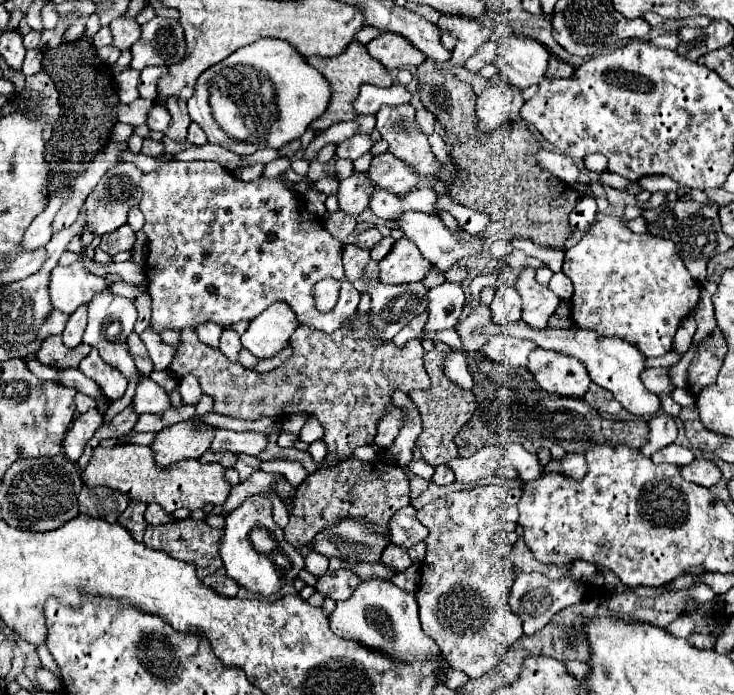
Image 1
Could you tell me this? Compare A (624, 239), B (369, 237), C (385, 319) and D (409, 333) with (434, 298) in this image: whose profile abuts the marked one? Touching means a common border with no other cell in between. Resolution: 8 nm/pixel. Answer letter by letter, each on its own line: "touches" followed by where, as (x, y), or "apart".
A: apart
B: apart
C: touches (426, 300)
D: touches (425, 324)

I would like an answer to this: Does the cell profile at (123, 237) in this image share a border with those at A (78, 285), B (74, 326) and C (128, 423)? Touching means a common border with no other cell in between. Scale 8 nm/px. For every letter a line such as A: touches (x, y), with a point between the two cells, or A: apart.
A: apart
B: apart
C: apart

